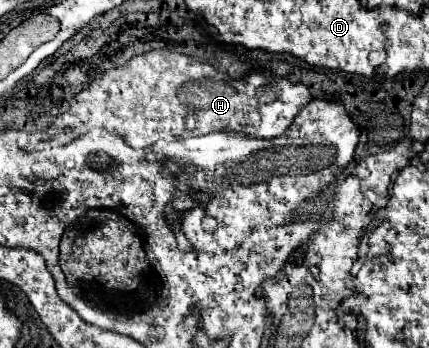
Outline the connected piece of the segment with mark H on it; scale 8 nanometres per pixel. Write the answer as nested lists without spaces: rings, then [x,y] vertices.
[[[151,50],[151,52],[145,52],[145,54],[139,54],[139,56],[133,56],[131,58],[131,62],[129,64],[125,64],[125,66],[119,66],[119,68],[113,68],[113,70],[107,70],[107,72],[103,72],[99,78],[95,78],[87,88],[85,88],[85,92],[81,92],[81,94],[75,94],[73,98],[71,98],[71,102],[69,102],[69,110],[65,112],[65,114],[59,114],[57,118],[55,118],[55,122],[49,126],[48,130],[39,130],[36,132],[47,132],[49,134],[49,138],[45,138],[45,140],[35,140],[35,142],[27,142],[21,150],[23,152],[43,152],[43,156],[47,154],[47,156],[61,156],[61,158],[57,158],[55,162],[63,162],[63,150],[65,150],[65,146],[69,146],[75,138],[79,138],[79,136],[88,133],[89,128],[105,128],[105,130],[111,130],[111,132],[117,132],[117,134],[121,134],[123,138],[125,138],[125,142],[131,146],[131,148],[147,148],[147,146],[151,146],[151,144],[155,144],[157,140],[161,140],[161,138],[167,138],[167,136],[173,136],[173,138],[185,138],[185,136],[203,136],[203,134],[211,134],[211,132],[235,132],[235,134],[243,134],[243,136],[249,136],[249,138],[275,138],[275,136],[281,136],[289,126],[291,126],[291,122],[293,122],[293,118],[309,104],[313,100],[313,96],[311,96],[311,92],[307,90],[307,86],[303,86],[303,84],[291,84],[287,78],[277,78],[277,76],[271,76],[271,74],[259,74],[257,78],[253,78],[253,76],[247,76],[247,78],[243,78],[243,80],[235,80],[235,78],[231,78],[231,76],[227,76],[227,74],[223,74],[223,72],[217,72],[213,66],[209,66],[209,64],[203,64],[203,62],[199,62],[199,60],[195,60],[195,58],[191,58],[191,56],[187,56],[187,54],[179,54],[179,52],[171,52],[171,50]]]

